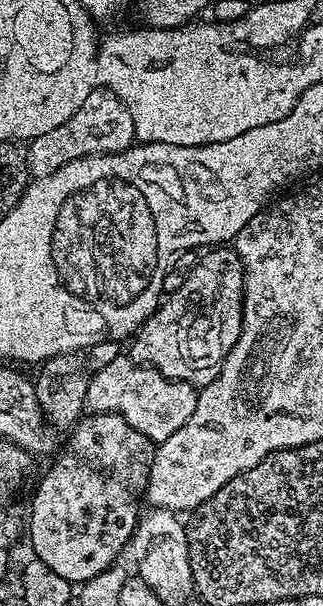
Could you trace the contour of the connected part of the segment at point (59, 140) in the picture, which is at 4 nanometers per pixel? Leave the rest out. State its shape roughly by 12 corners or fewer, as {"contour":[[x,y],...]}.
{"contour":[[96,87],[61,127],[31,138],[32,178],[136,144],[133,115]]}

